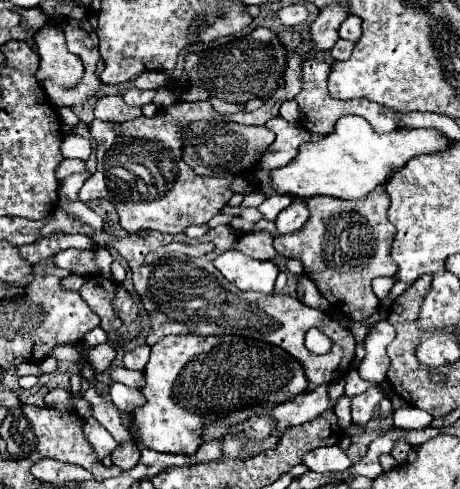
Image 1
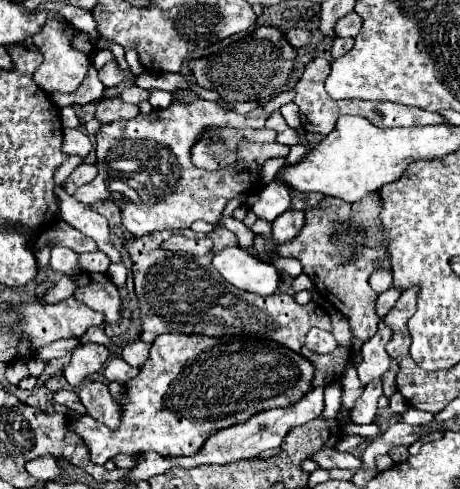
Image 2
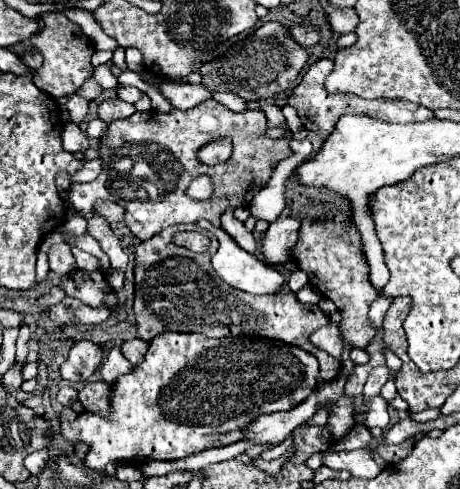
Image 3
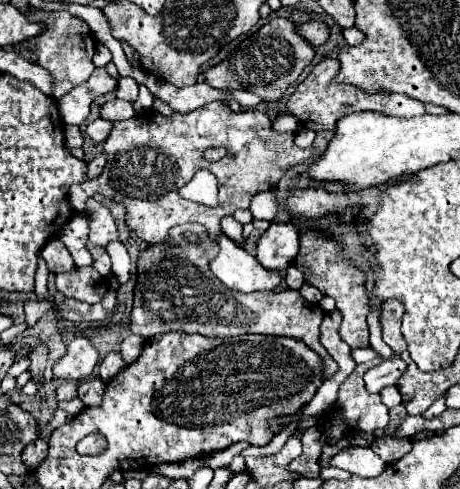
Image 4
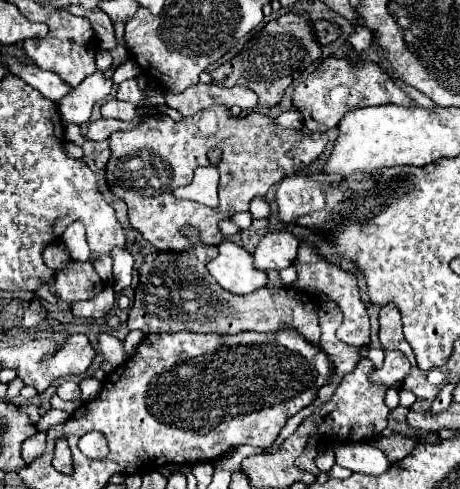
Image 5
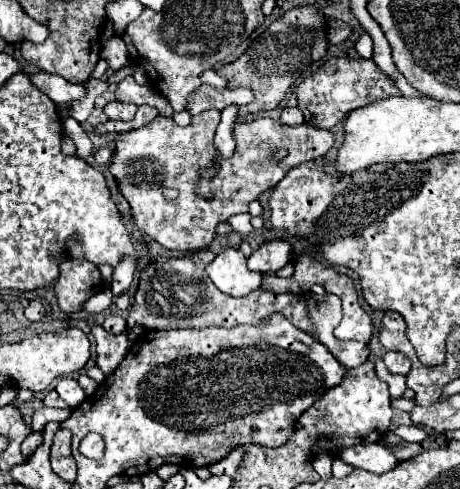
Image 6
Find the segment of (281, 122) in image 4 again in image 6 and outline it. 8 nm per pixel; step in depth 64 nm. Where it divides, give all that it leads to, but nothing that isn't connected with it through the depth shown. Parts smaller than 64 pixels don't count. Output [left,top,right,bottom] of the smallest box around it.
[280,108,304,126]

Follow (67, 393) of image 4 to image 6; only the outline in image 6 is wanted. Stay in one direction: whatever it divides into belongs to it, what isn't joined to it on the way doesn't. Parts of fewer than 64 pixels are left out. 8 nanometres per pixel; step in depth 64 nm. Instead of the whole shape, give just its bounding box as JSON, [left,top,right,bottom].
[54,376,86,408]

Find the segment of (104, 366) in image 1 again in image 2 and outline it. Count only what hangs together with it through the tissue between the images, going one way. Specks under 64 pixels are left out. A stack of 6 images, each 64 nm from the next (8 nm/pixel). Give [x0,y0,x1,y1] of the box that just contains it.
[64,342,110,386]

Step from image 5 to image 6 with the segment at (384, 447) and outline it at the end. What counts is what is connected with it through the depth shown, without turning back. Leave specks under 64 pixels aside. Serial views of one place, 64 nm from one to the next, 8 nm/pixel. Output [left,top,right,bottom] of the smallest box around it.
[390,442,424,460]

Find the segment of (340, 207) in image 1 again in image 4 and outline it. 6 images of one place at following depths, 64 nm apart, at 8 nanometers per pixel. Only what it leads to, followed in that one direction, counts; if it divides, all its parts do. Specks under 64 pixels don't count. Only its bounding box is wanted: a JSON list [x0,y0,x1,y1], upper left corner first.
[294,232,370,348]

